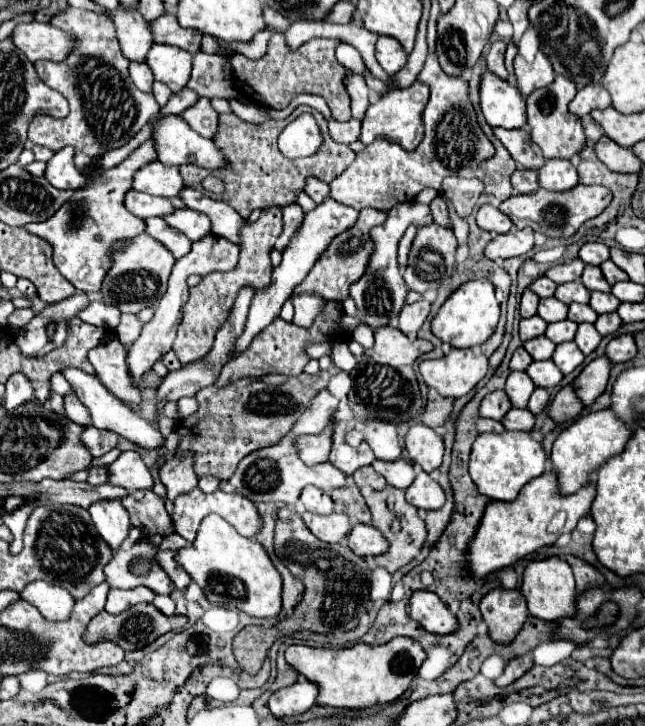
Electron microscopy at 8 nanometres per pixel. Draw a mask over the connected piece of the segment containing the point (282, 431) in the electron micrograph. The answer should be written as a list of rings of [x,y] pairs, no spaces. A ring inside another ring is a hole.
[[[330,366],[318,376],[300,374],[292,378],[274,374],[268,378],[240,378],[224,388],[206,386],[194,396],[200,404],[198,412],[194,414],[194,424],[190,428],[178,428],[180,444],[176,452],[194,454],[194,472],[198,478],[214,476],[218,480],[228,480],[244,456],[280,442],[290,432],[296,420],[310,406],[310,400],[320,390],[328,388],[328,382],[336,372],[338,368]],[[236,428],[238,438],[232,438],[232,432],[236,434]]]

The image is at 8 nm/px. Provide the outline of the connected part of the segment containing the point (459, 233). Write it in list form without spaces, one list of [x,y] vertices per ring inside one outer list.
[[[449,200],[445,201],[448,207],[449,215],[453,223],[453,231],[459,245],[467,243],[469,227],[468,224],[463,224],[462,219],[457,215],[452,203]]]

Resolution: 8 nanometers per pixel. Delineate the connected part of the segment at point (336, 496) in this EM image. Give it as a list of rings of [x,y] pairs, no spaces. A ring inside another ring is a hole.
[[[348,484],[348,486],[336,488],[336,490],[330,492],[330,496],[334,500],[334,510],[336,512],[344,512],[350,518],[354,518],[356,522],[370,524],[370,520],[372,520],[370,518],[370,510],[368,510],[366,500],[360,494],[360,490],[358,490],[356,484]]]

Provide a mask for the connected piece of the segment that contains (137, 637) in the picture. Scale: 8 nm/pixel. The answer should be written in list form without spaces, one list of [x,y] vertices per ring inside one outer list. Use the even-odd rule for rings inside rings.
[[[142,602],[142,604],[134,604],[130,606],[128,610],[124,610],[122,614],[108,614],[108,612],[100,612],[98,616],[94,616],[84,632],[84,640],[88,644],[96,644],[96,642],[102,642],[102,640],[112,640],[116,642],[118,646],[122,646],[124,650],[140,650],[148,644],[152,644],[158,636],[170,632],[170,630],[180,630],[188,624],[188,618],[186,616],[180,616],[180,614],[174,614],[174,616],[166,616],[162,614],[154,604],[148,604],[148,602]]]

